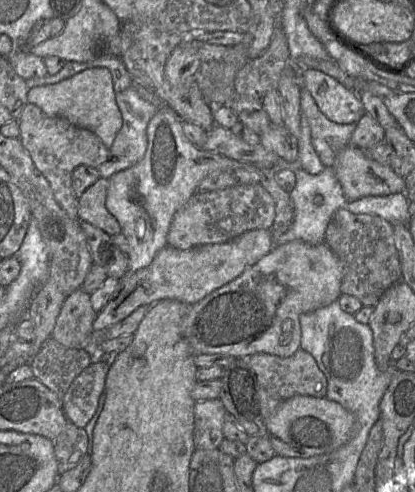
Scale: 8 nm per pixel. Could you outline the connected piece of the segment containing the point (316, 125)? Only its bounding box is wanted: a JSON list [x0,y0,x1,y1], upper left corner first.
[301,87,357,168]

